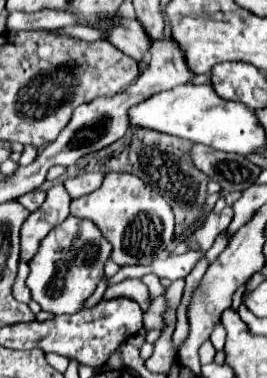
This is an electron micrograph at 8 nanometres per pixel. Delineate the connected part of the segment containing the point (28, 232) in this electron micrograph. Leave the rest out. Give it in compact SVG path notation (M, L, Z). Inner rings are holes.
M52 186L40 210L32 212L20 232L20 260L28 262L40 248L42 238L70 214L70 196L64 186Z

